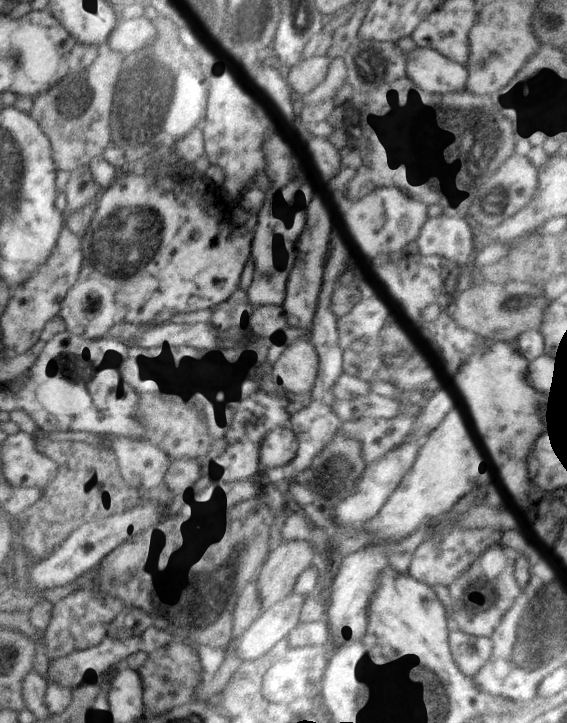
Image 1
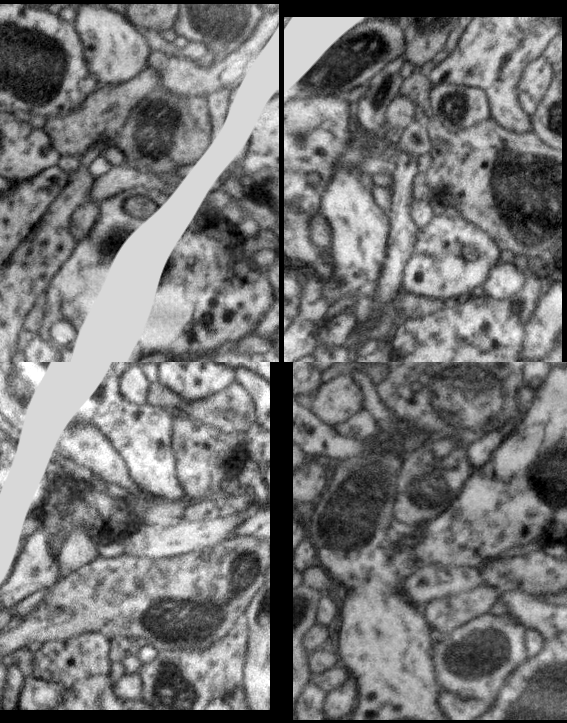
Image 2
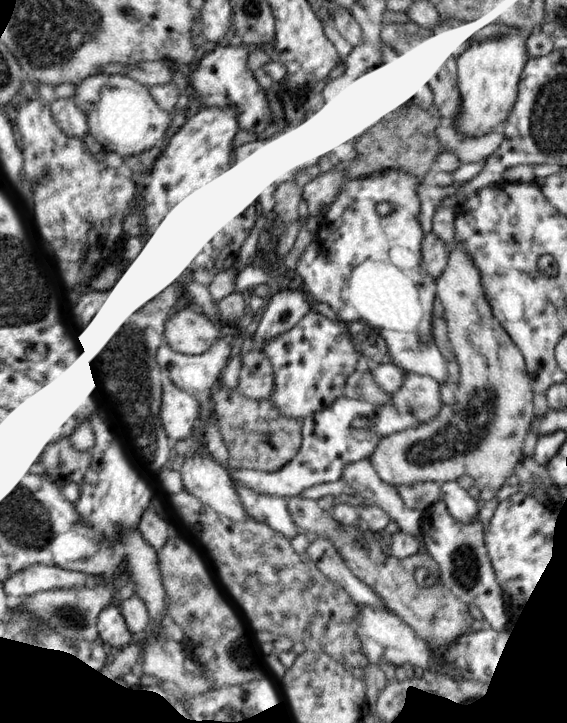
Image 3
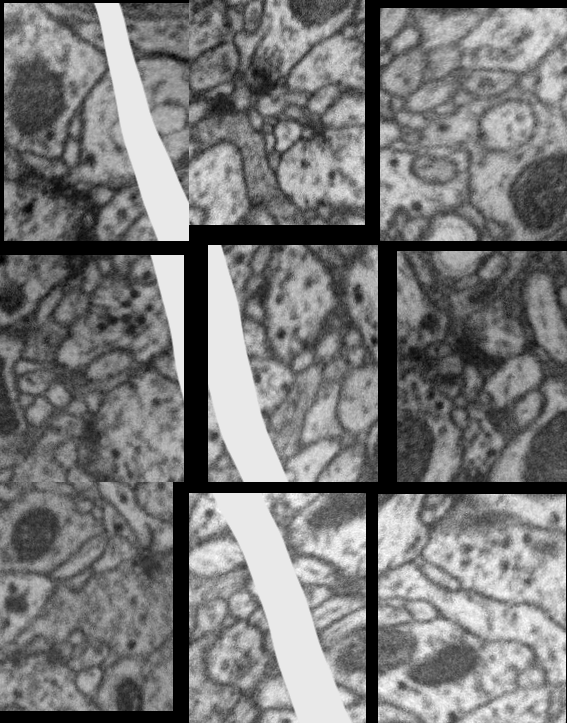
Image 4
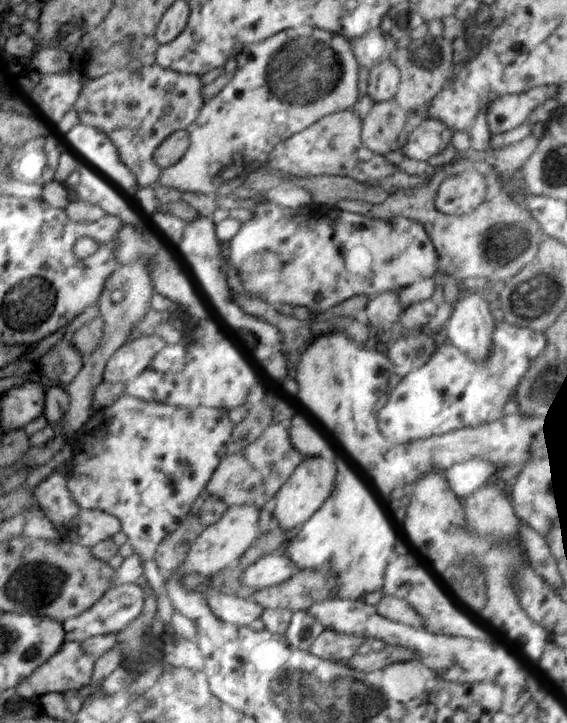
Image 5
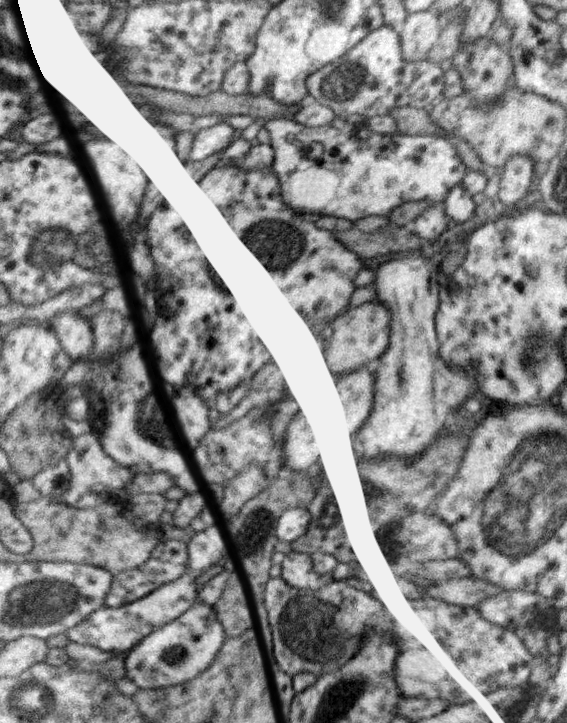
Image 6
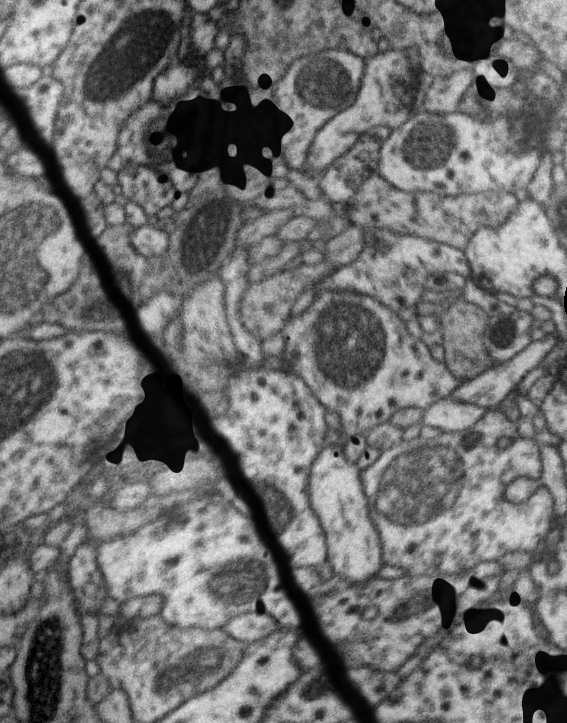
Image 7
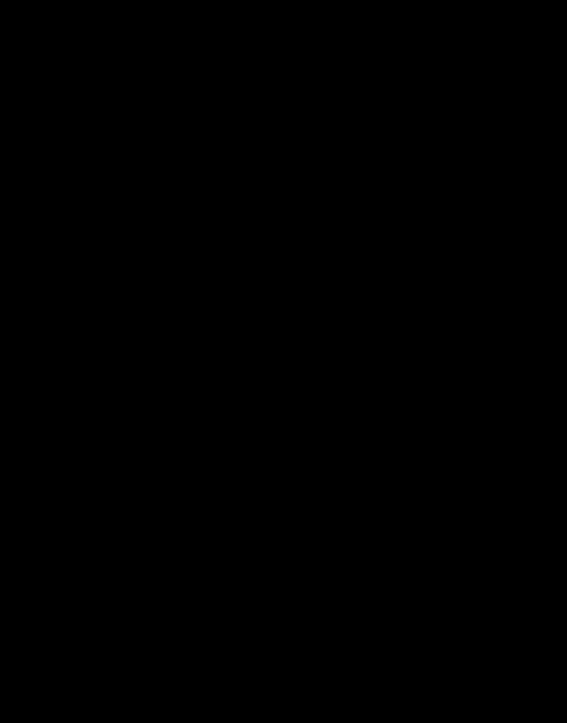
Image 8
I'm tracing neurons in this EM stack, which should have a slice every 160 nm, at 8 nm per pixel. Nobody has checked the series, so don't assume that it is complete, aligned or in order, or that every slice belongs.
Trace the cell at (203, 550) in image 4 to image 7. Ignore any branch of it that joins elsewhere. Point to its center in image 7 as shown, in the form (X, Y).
(149, 240)

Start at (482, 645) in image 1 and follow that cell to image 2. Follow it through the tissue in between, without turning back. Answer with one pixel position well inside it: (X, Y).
(461, 711)

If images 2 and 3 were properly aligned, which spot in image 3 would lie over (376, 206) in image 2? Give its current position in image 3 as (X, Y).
(221, 91)

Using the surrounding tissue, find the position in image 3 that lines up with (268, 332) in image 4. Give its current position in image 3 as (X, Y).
(296, 293)

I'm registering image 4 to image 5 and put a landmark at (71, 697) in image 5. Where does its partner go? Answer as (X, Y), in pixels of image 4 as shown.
(79, 652)

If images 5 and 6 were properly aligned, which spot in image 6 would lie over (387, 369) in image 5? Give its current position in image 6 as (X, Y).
(430, 268)

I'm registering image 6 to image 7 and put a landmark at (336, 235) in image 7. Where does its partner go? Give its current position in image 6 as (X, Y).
(168, 509)

